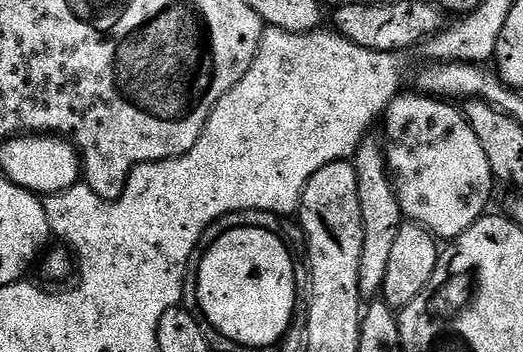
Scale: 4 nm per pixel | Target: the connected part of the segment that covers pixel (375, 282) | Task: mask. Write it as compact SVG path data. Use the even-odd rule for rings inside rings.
M366 138L351 160L359 178L359 210L363 210L363 254L359 254L359 290L365 298L373 298L380 293L383 278L387 278L387 265L395 243L395 234L399 234L403 223L401 203L393 189L382 141L373 139Z

